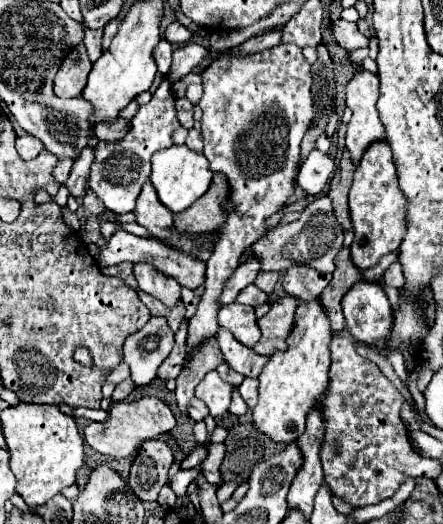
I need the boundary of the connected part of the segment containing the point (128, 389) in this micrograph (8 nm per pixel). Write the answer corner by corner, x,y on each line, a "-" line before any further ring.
128,378
115,387
111,399
115,402
123,401
135,388
135,383

